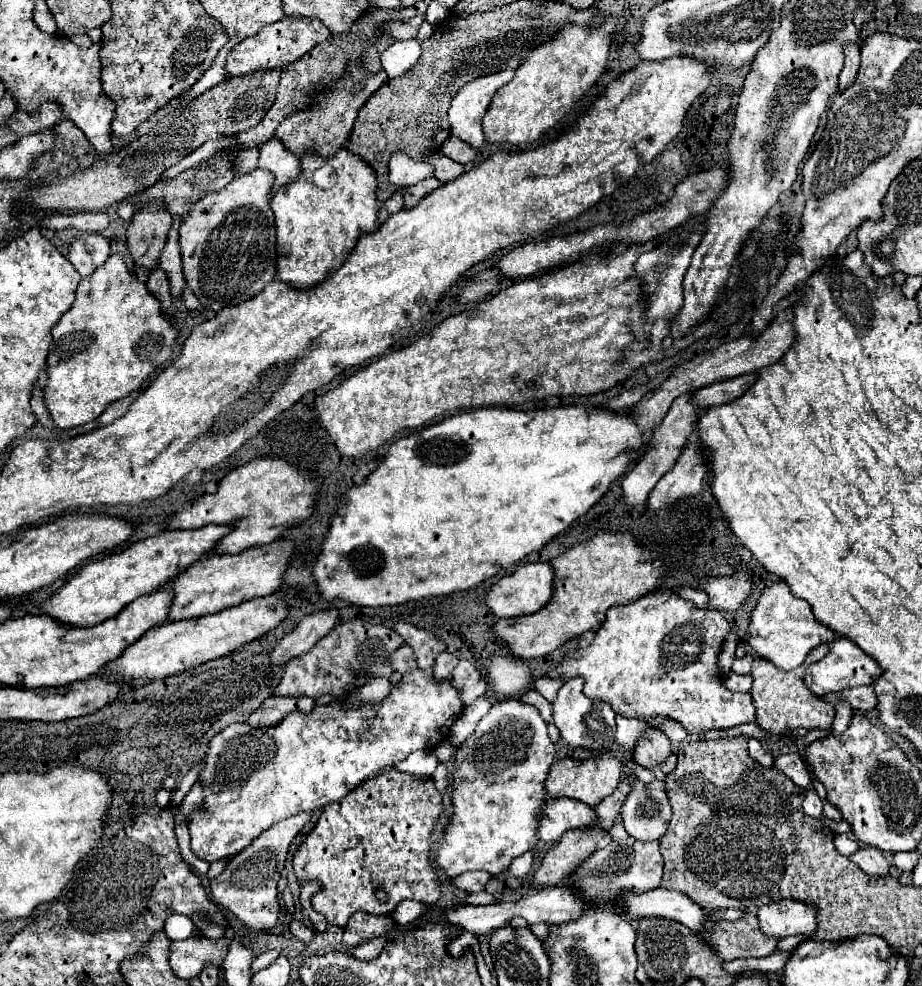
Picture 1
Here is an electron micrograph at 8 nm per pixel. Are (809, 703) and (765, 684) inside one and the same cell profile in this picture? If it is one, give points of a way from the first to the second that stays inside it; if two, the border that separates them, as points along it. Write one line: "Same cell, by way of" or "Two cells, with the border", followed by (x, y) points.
Same cell, by way of (790, 705), (774, 693)

